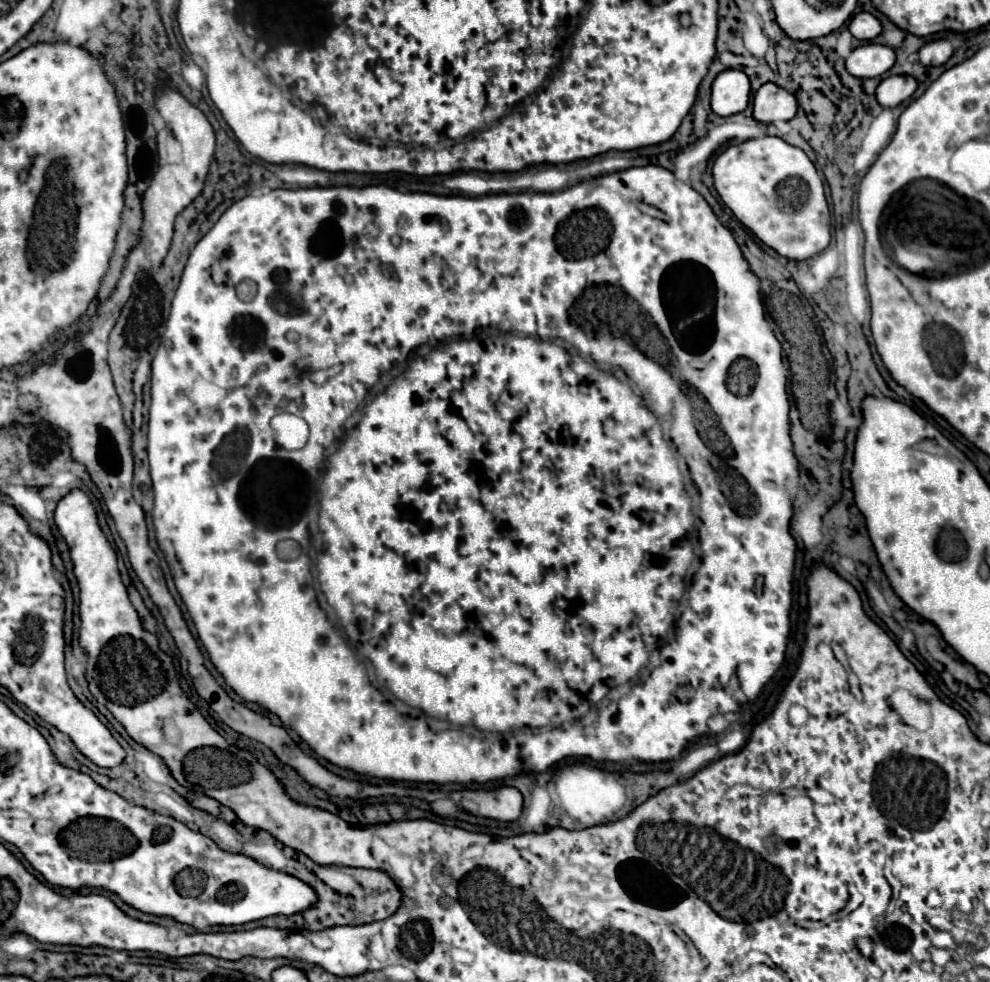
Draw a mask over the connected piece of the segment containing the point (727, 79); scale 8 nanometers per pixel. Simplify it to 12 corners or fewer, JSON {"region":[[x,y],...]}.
{"region":[[727,69],[713,81],[711,109],[729,117],[749,105],[749,77]]}

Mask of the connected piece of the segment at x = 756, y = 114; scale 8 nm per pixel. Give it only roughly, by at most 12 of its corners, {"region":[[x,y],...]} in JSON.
{"region":[[765,83],[753,95],[753,119],[759,123],[795,117],[795,97]]}

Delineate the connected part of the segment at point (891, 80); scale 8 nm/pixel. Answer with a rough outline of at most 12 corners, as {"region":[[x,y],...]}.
{"region":[[893,75],[879,83],[881,107],[897,107],[915,93],[913,77]]}

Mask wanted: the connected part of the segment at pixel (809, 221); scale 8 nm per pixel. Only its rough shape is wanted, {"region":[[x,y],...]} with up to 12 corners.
{"region":[[783,139],[731,145],[713,185],[779,255],[829,245],[811,159]]}

